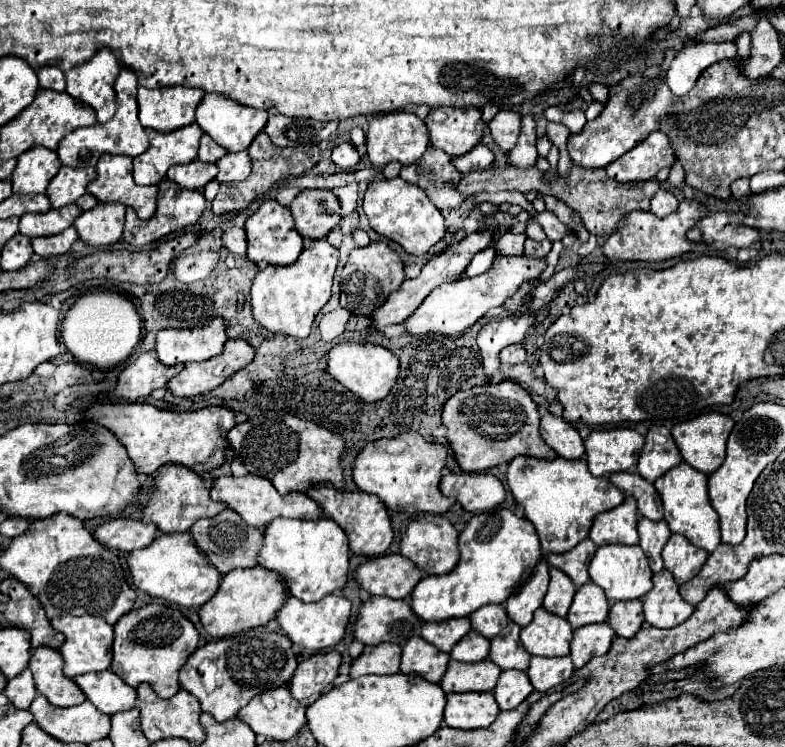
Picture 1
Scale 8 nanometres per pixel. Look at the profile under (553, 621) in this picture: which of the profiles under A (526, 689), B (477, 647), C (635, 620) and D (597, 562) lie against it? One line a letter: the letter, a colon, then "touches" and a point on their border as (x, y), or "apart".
A: apart
B: apart
C: apart
D: apart

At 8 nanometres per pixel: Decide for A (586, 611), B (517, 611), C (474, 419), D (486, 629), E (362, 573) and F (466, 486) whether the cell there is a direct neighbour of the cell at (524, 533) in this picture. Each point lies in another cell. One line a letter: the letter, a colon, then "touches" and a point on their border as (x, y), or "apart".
A: apart
B: touches (525, 580)
C: apart
D: touches (485, 605)
E: touches (414, 587)
F: touches (486, 511)

